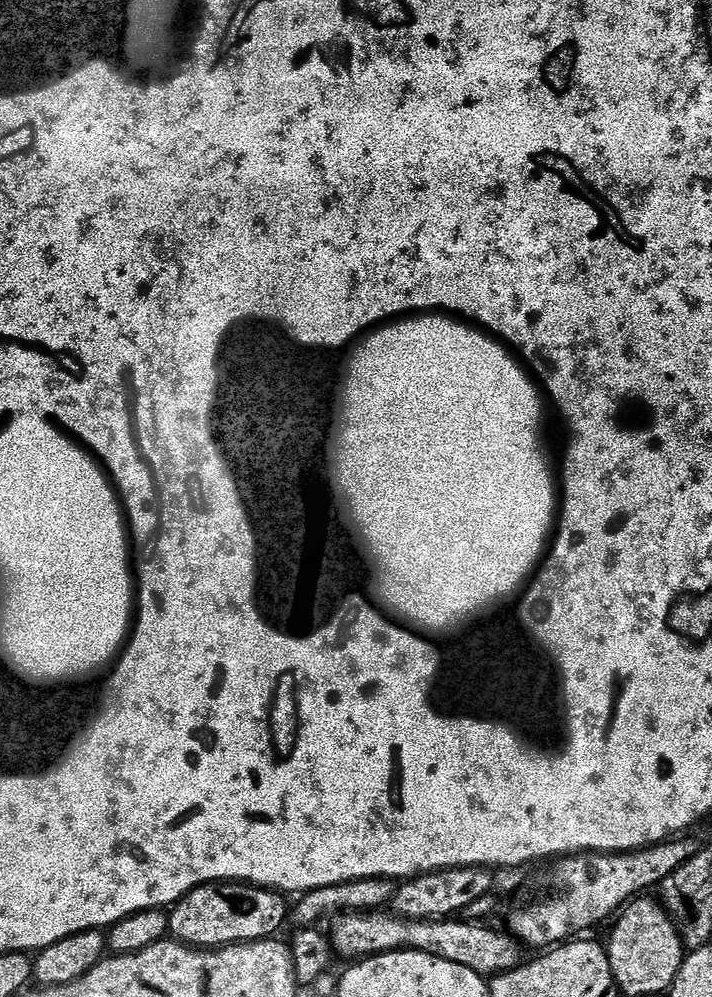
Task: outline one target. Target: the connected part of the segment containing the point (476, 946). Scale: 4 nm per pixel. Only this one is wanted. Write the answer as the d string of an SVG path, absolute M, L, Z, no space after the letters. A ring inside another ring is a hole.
M377 910L345 912L335 917L331 924L333 953L337 957L345 956L348 962L359 962L369 956L380 956L383 952L425 952L434 954L434 958L446 958L446 962L458 962L458 966L466 966L479 976L491 978L520 967L525 959L525 949L515 936L504 930L495 932L488 928L492 926L463 918L408 920L388 910Z

